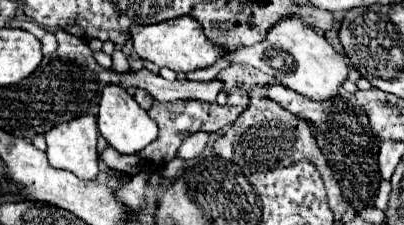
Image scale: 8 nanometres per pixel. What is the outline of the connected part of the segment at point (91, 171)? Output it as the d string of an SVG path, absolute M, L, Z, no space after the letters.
M85 114L79 116L75 120L57 124L55 128L51 128L45 134L45 142L47 142L47 158L49 164L53 168L59 170L69 170L73 172L77 178L87 178L87 180L95 180L97 178L97 166L99 166L99 154L97 154L97 138L99 138L99 130L97 130L97 116L93 114Z

